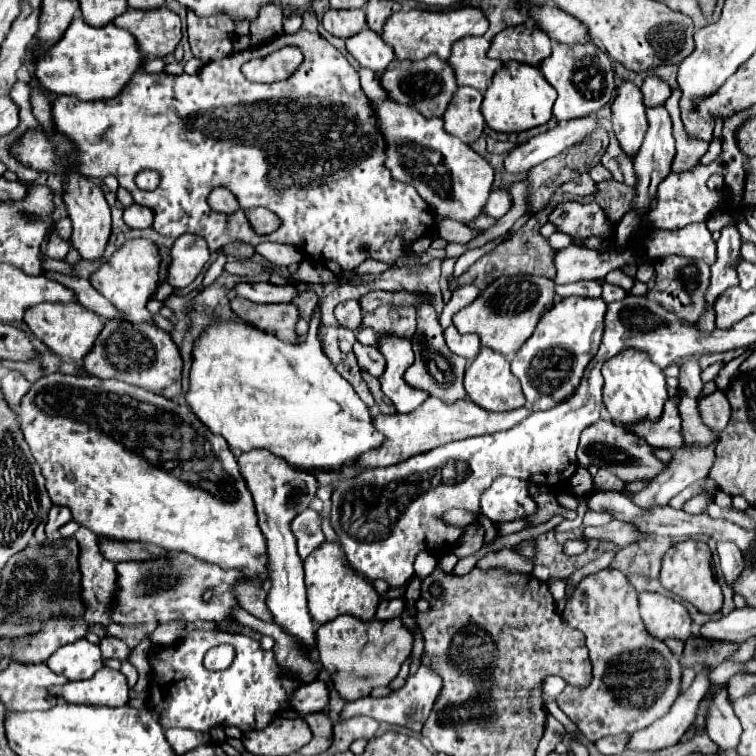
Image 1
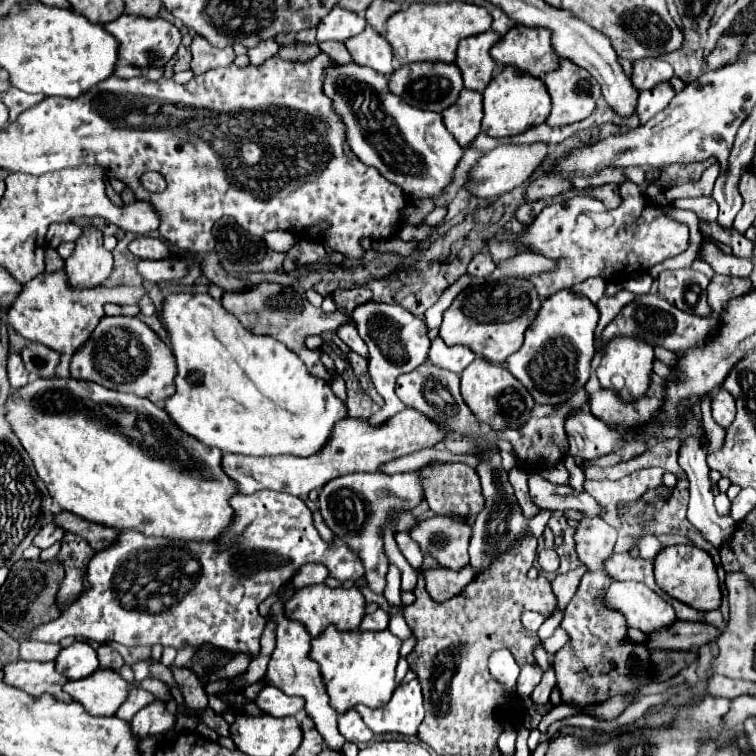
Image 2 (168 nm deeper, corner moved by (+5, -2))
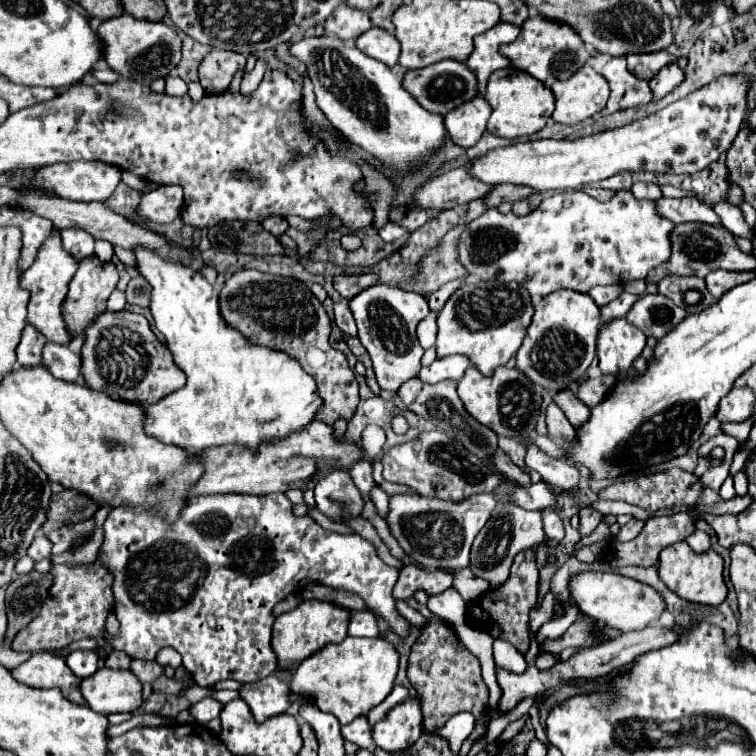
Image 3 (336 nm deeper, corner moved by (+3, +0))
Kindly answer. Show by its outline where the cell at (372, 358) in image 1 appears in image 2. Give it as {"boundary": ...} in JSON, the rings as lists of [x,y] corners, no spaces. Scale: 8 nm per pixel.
{"boundary":[[[347,324],[347,326],[341,326],[339,330],[337,330],[337,336],[353,350],[353,352],[357,352],[359,356],[363,356],[363,358],[369,358],[369,352],[367,352],[367,346],[365,346],[365,342],[359,338],[359,334],[357,334],[357,328],[353,326],[353,324]]]}

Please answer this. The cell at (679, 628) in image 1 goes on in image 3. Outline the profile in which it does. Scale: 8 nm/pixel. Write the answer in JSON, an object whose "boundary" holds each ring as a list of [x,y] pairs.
{"boundary":[[[587,570],[573,574],[569,578],[569,592],[571,600],[575,600],[575,604],[585,616],[591,616],[595,622],[607,624],[609,628],[617,628],[619,632],[643,630],[649,622],[657,620],[665,610],[663,598],[651,586],[611,572]]]}

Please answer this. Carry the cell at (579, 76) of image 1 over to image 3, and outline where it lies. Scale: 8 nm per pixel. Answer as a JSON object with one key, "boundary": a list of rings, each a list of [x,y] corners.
{"boundary":[[[585,64],[569,80],[557,80],[555,84],[551,84],[551,90],[555,94],[553,120],[569,126],[579,124],[601,112],[609,98],[607,80],[589,64]]]}

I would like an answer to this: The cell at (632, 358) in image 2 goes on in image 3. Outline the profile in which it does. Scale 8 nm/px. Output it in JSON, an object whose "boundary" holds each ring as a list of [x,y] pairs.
{"boundary":[[[615,318],[599,328],[597,356],[603,374],[621,376],[631,370],[633,360],[645,348],[645,334],[627,322],[627,318]]]}

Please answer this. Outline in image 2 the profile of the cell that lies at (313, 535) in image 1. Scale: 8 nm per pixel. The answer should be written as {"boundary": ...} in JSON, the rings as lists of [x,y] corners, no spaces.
{"boundary":[[[259,490],[257,494],[237,494],[235,498],[231,498],[231,508],[235,510],[235,522],[231,526],[233,534],[227,534],[223,542],[215,544],[145,538],[141,532],[119,532],[117,544],[97,552],[89,562],[87,580],[91,588],[81,594],[75,604],[71,604],[61,614],[61,618],[35,628],[35,634],[31,634],[31,638],[43,642],[59,642],[65,636],[83,636],[99,644],[161,644],[171,648],[181,648],[185,644],[201,646],[205,642],[211,642],[217,650],[251,652],[253,656],[257,656],[259,638],[267,624],[257,608],[267,596],[275,594],[283,582],[293,578],[299,566],[307,562],[321,562],[339,582],[357,580],[365,574],[361,560],[353,550],[345,546],[345,542],[335,538],[333,546],[327,546],[321,540],[319,532],[313,526],[311,510],[297,496],[273,490]]]}

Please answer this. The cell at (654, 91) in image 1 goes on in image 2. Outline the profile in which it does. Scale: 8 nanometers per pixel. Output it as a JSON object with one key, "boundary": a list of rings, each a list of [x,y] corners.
{"boundary":[[[649,58],[649,60],[637,60],[633,64],[633,76],[631,82],[633,86],[643,92],[643,90],[651,90],[653,86],[671,80],[673,76],[673,68],[657,58]]]}

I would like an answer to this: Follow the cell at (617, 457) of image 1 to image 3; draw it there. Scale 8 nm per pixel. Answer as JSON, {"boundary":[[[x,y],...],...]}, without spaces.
{"boundary":[[[565,388],[565,392],[555,392],[553,394],[553,402],[565,412],[567,420],[577,428],[579,424],[583,424],[589,416],[591,416],[591,410],[573,394],[573,390]]]}

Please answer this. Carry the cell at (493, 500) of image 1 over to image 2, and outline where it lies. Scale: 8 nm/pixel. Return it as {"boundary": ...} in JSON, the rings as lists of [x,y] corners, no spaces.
{"boundary":[[[433,462],[429,468],[421,470],[423,474],[423,486],[425,486],[425,498],[429,508],[435,514],[455,514],[455,516],[471,516],[475,518],[485,506],[485,498],[481,494],[479,476],[473,468],[459,464],[459,462]]]}

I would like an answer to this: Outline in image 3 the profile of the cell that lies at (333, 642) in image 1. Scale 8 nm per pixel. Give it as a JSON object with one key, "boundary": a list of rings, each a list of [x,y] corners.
{"boundary":[[[351,638],[341,644],[329,644],[303,660],[289,680],[291,698],[309,700],[321,712],[333,714],[339,724],[349,724],[357,716],[367,716],[371,708],[381,704],[393,690],[399,654],[383,638]]]}

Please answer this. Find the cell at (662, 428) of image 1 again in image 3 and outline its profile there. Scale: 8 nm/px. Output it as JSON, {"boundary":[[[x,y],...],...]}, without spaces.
{"boundary":[[[599,376],[599,378],[583,378],[579,382],[579,388],[577,388],[577,398],[581,402],[585,402],[589,408],[593,408],[595,404],[599,404],[599,400],[603,400],[607,396],[607,392],[615,386],[615,376]]]}

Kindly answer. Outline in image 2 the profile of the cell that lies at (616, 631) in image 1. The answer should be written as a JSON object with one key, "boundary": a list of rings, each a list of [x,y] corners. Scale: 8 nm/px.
{"boundary":[[[581,518],[575,542],[577,554],[587,566],[587,572],[583,574],[573,600],[567,604],[561,622],[561,626],[569,634],[569,642],[553,658],[561,702],[575,708],[601,704],[613,696],[623,696],[629,698],[629,702],[637,702],[641,698],[639,688],[655,678],[651,672],[653,664],[649,648],[631,642],[627,638],[625,616],[617,610],[609,610],[609,606],[605,606],[605,602],[601,600],[605,590],[613,584],[613,578],[607,574],[603,562],[607,556],[611,556],[615,540],[617,530],[603,518]]]}

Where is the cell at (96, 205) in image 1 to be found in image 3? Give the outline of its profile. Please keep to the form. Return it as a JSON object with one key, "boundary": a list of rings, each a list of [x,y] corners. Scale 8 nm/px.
{"boundary":[[[85,258],[79,264],[77,274],[73,276],[73,280],[69,284],[67,300],[63,302],[63,318],[65,318],[65,324],[67,324],[71,338],[85,338],[85,334],[83,334],[85,328],[89,324],[93,324],[93,320],[103,314],[107,298],[115,290],[117,282],[119,282],[119,274],[113,264],[105,264],[99,258]]]}

